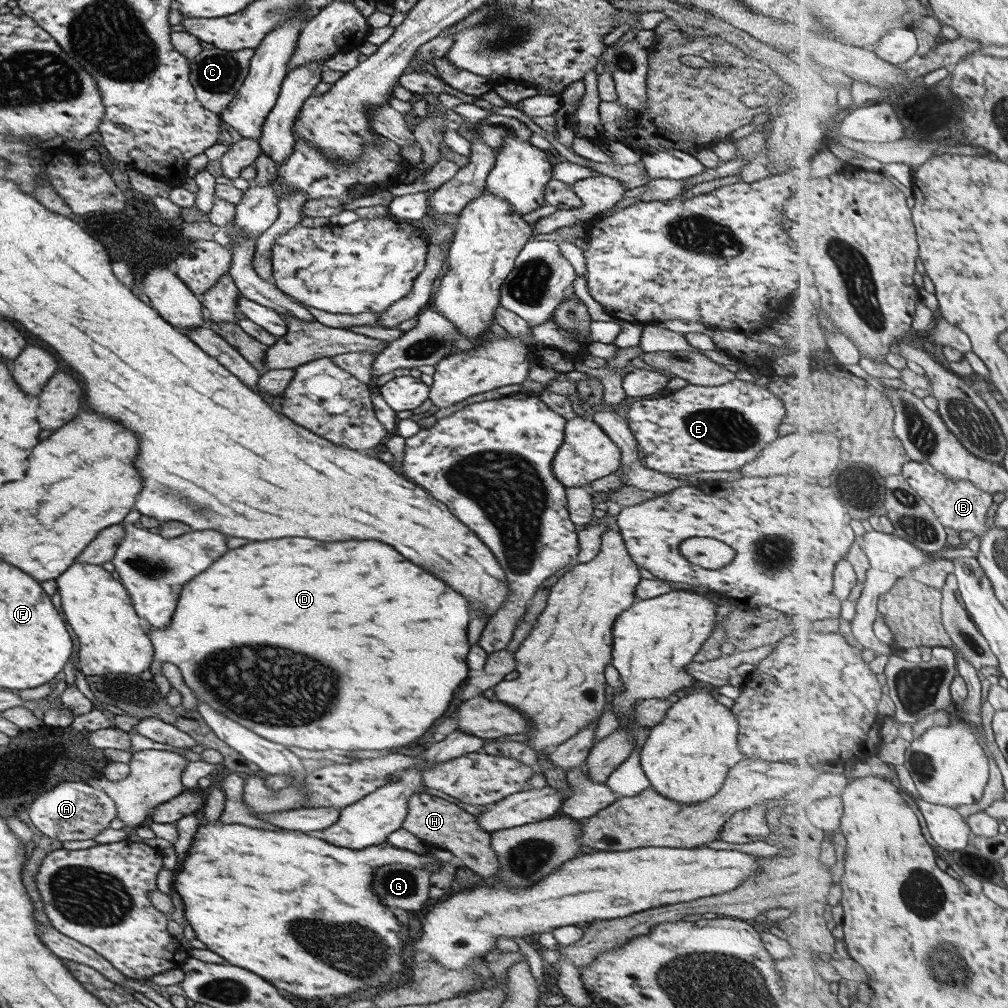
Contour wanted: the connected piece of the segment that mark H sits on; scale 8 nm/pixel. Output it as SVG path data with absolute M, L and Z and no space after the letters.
M417 793L408 798L407 814L401 823L407 831L428 845L449 851L461 866L469 868L481 878L493 876L498 871L497 857L491 850L489 835L480 829L476 818L443 798L427 793Z

